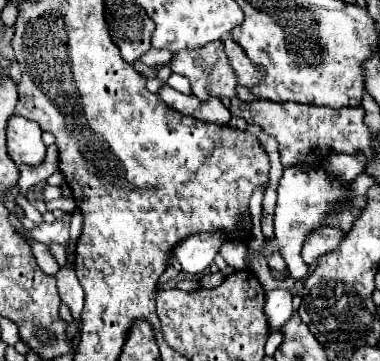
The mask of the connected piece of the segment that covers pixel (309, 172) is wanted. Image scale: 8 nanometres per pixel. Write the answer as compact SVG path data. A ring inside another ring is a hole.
M296 164L296 166L284 168L284 174L278 184L278 202L274 210L276 236L268 240L266 246L262 248L264 258L280 252L286 260L287 270L291 277L296 280L306 277L308 266L304 264L300 256L300 248L304 246L308 232L316 232L316 228L322 228L326 216L338 210L350 208L350 200L352 200L350 182L340 180L334 174L328 174L324 168L314 168L308 164Z

